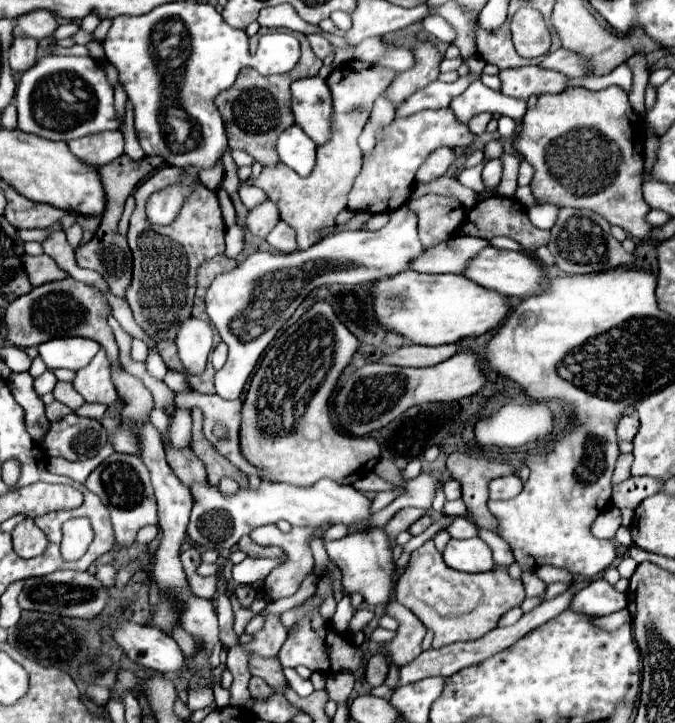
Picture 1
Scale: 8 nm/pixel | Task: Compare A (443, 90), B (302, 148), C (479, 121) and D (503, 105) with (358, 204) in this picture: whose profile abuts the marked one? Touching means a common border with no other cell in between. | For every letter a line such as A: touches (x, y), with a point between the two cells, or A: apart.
A: touches (421, 110)
B: apart
C: touches (470, 130)
D: touches (456, 118)

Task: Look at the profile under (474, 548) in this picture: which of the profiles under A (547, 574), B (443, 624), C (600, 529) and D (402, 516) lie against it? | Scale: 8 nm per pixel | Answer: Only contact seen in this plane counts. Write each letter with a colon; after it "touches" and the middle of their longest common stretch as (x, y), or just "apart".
A: apart
B: touches (463, 571)
C: apart
D: apart

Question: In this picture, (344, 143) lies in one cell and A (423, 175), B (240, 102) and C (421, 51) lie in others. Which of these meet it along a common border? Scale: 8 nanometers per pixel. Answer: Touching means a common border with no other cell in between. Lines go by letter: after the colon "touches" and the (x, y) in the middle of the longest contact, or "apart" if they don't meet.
A: apart
B: touches (272, 166)
C: touches (390, 84)

